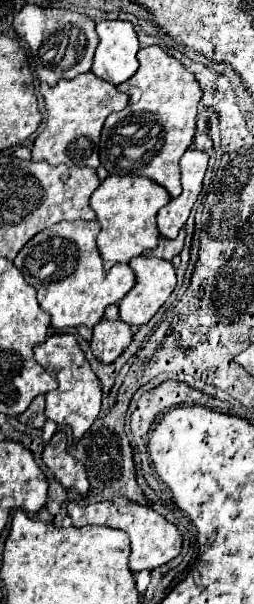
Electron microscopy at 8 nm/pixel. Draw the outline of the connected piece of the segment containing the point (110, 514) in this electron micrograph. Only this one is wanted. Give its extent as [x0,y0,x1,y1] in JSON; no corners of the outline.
[68,498,182,572]

